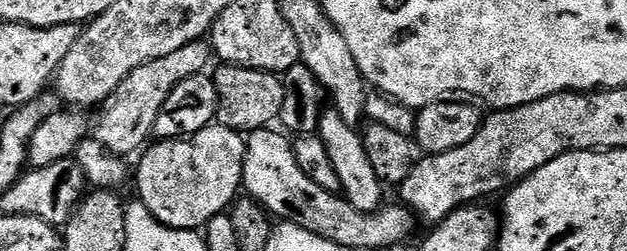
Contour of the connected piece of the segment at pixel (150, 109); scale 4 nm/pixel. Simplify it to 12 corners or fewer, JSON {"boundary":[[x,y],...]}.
{"boundary":[[202,39],[131,71],[104,102],[95,137],[136,154],[167,95],[206,72]]}

